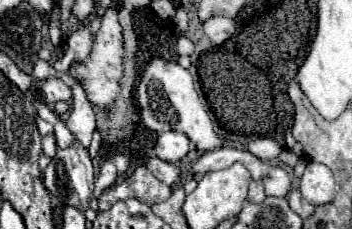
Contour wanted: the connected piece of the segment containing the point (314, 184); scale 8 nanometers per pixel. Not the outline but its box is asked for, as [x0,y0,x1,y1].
[301,162,335,206]

